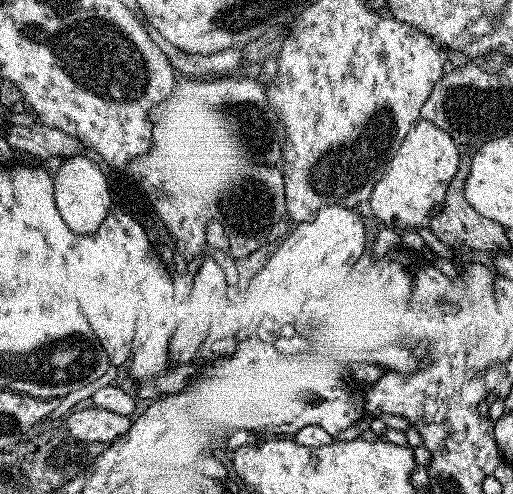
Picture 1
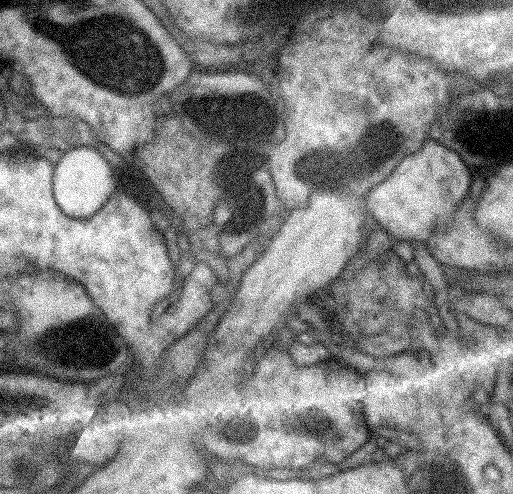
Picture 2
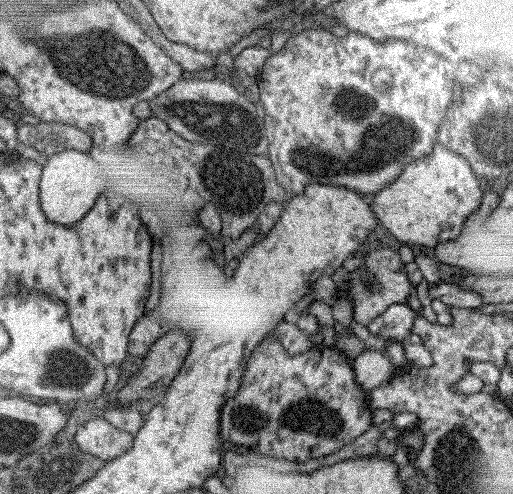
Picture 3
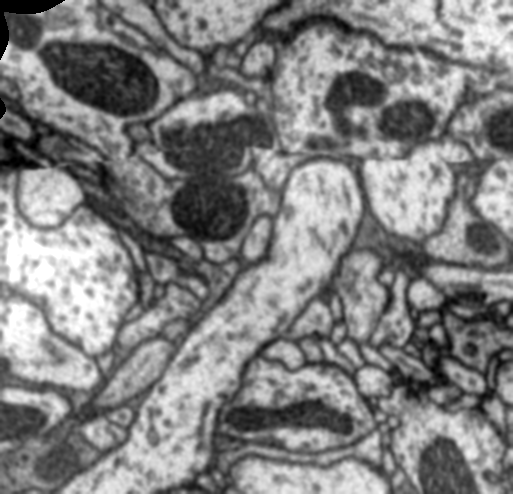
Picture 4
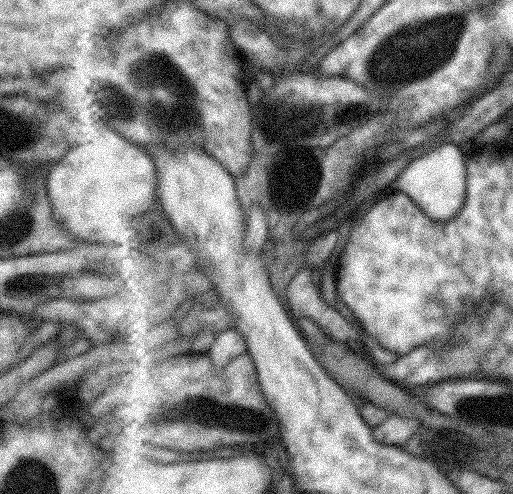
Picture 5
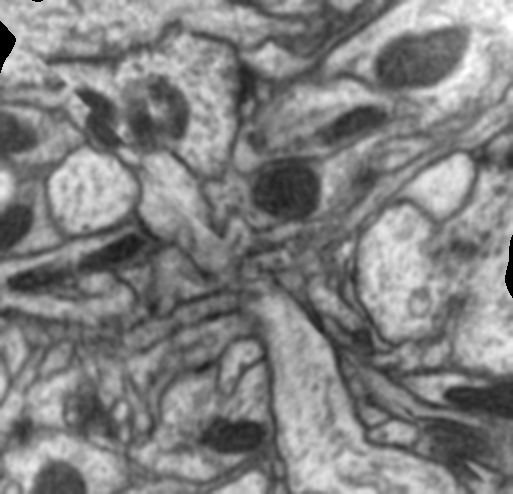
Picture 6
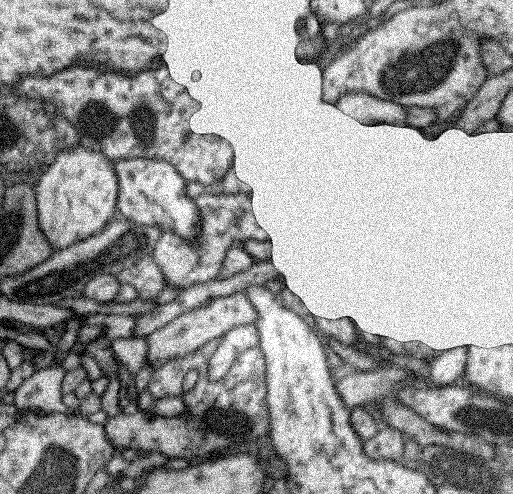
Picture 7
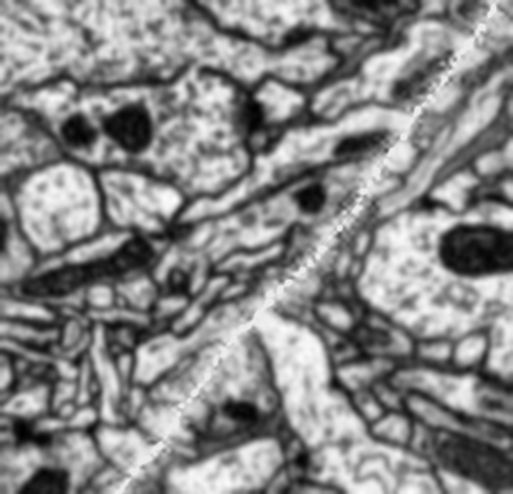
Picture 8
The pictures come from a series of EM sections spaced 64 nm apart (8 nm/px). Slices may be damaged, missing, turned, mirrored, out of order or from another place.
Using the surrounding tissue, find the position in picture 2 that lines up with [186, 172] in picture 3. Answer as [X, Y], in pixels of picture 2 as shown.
[194, 177]

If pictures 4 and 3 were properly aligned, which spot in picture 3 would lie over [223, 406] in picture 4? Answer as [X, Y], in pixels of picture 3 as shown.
[229, 406]

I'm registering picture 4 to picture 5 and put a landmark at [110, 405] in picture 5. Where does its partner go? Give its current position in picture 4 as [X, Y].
[383, 396]

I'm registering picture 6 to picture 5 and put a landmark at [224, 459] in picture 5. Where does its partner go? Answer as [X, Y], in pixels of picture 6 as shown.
[233, 481]

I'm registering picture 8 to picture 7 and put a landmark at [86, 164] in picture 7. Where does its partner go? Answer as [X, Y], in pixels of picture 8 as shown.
[69, 171]

